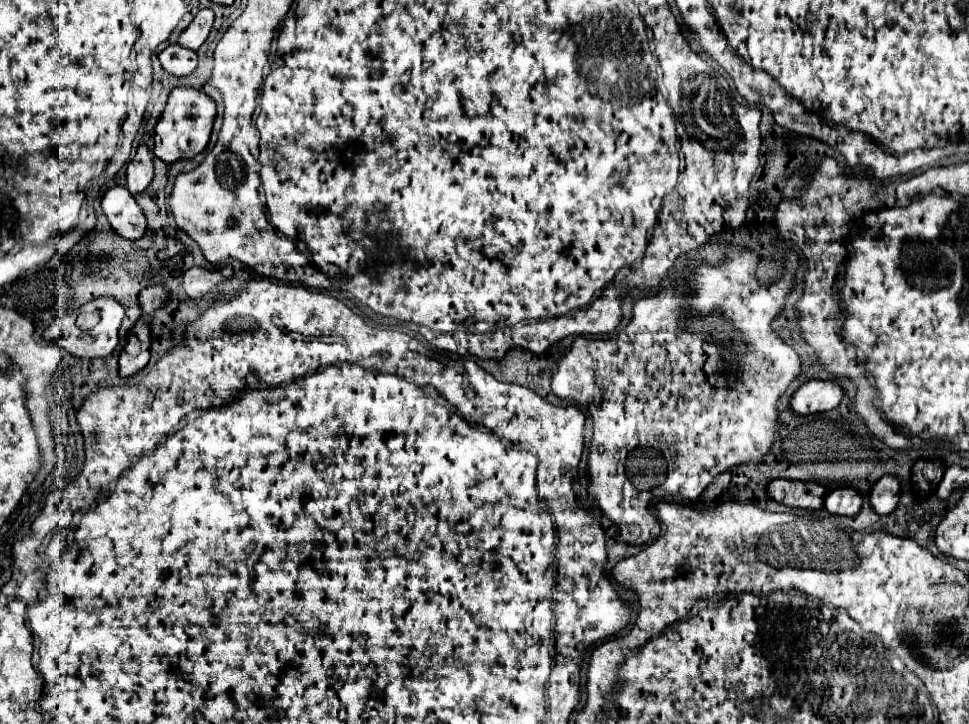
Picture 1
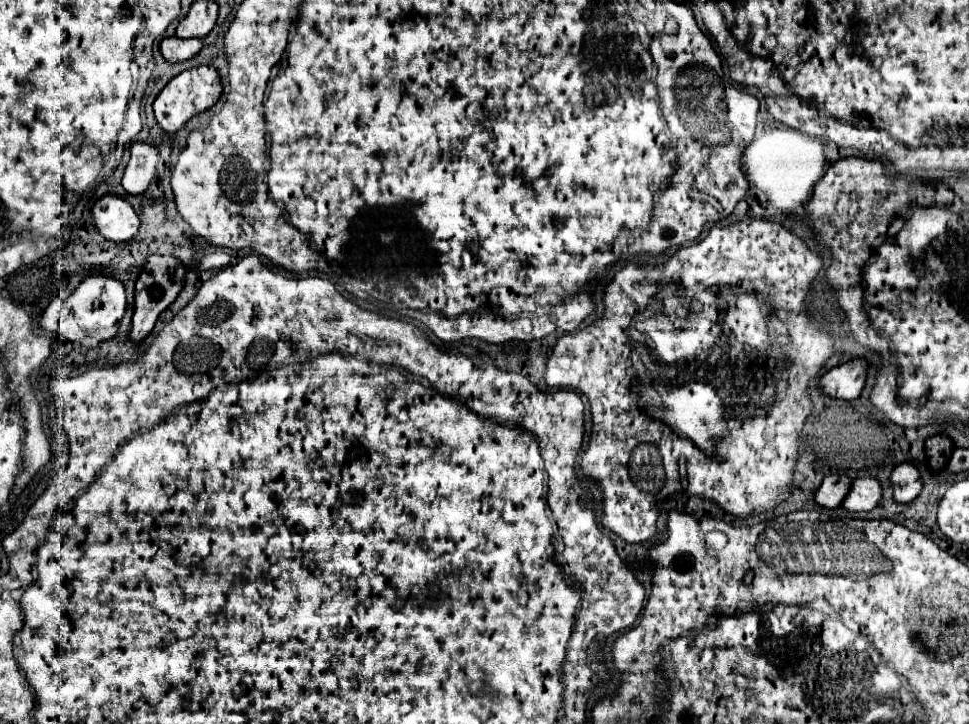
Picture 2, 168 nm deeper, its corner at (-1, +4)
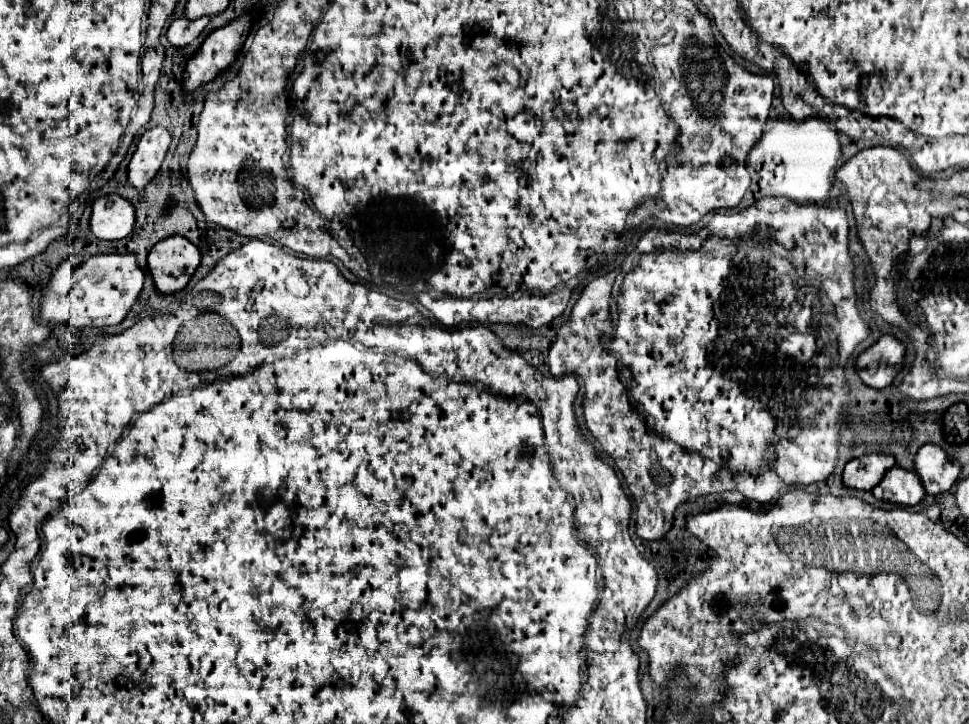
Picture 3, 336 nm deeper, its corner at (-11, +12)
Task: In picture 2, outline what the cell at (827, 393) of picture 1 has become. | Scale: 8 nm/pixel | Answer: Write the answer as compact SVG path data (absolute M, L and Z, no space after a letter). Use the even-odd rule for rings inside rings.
M855 357L845 361L821 377L821 389L825 395L835 399L857 399L867 381L869 361L865 357Z

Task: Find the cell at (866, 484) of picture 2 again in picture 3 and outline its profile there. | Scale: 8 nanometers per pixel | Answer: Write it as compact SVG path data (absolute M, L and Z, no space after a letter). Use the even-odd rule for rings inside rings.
M891 467L883 475L883 479L871 489L871 493L875 499L899 505L917 505L925 497L917 473L901 467Z

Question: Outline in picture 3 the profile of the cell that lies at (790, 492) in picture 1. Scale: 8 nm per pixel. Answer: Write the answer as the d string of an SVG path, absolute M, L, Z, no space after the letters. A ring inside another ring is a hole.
M863 455L851 459L843 471L843 485L849 489L871 491L893 465L895 459L891 455Z

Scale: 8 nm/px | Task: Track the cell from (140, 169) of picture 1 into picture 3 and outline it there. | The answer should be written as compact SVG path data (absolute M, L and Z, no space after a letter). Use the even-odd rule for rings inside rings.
M165 127L147 129L137 143L137 151L127 167L127 177L133 187L145 187L161 169L171 143L171 133Z

